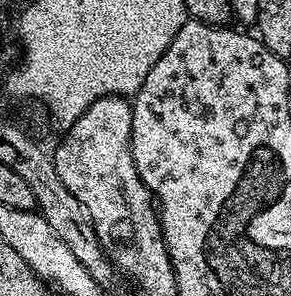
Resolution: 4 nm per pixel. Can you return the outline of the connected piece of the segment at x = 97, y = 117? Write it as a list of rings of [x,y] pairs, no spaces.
[[[101,97],[92,103],[76,119],[76,123],[61,134],[62,142],[58,150],[53,150],[52,160],[56,167],[56,175],[60,175],[60,183],[80,199],[82,206],[88,211],[90,221],[94,225],[96,235],[100,243],[106,241],[108,235],[116,229],[120,231],[124,227],[124,207],[138,209],[148,207],[148,199],[152,196],[151,186],[144,184],[136,171],[136,163],[132,159],[132,147],[130,146],[130,124],[132,123],[132,105],[125,97]]]

